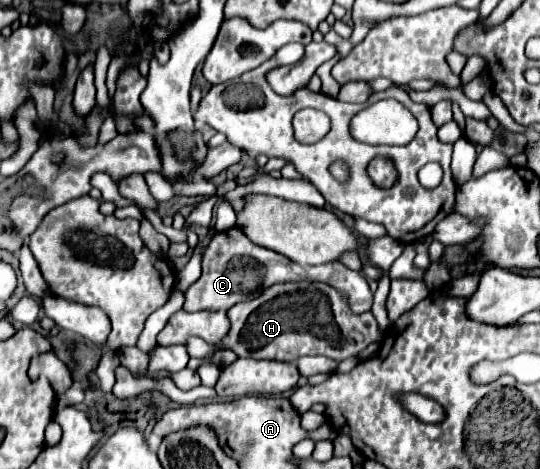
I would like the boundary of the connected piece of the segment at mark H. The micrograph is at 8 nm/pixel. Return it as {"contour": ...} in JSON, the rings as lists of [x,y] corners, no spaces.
{"contour":[[[289,282],[289,284],[275,284],[267,288],[259,298],[233,306],[229,312],[231,328],[227,336],[221,340],[219,348],[233,350],[241,358],[255,358],[255,360],[279,360],[279,362],[295,362],[303,354],[311,356],[327,356],[337,362],[345,358],[355,358],[361,350],[365,350],[373,342],[381,342],[383,332],[371,312],[367,314],[353,314],[347,308],[347,302],[339,292],[327,288],[327,284],[319,282]]]}

